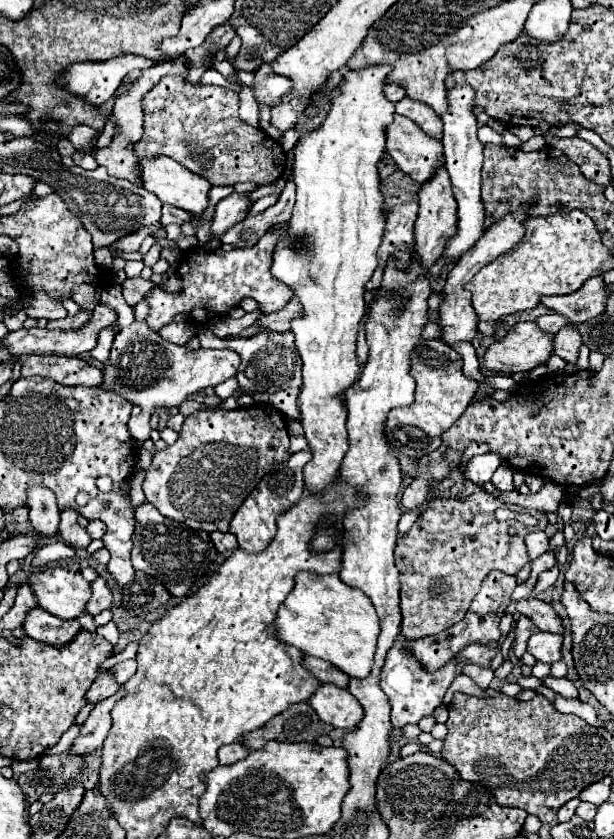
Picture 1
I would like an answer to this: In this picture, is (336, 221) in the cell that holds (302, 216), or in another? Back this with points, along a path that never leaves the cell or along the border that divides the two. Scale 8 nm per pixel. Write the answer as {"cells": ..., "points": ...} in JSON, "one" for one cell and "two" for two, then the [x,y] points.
{"cells":"one","points":[[319,212]]}

